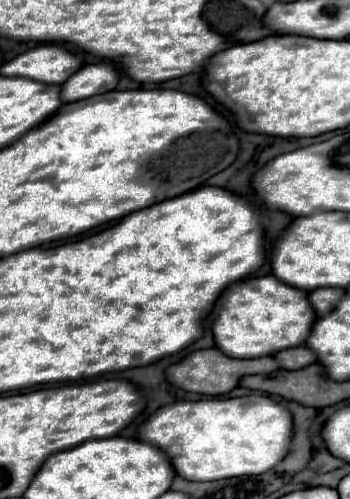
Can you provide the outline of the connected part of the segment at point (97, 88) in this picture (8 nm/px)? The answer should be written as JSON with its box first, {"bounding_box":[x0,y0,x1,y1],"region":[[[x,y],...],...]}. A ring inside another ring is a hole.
{"bounding_box":[62,63,118,101],"region":[[[96,63],[96,65],[86,65],[78,73],[74,73],[64,85],[62,85],[62,101],[78,101],[82,97],[94,97],[100,93],[108,93],[116,89],[118,85],[118,71],[108,65],[108,63]]]}

